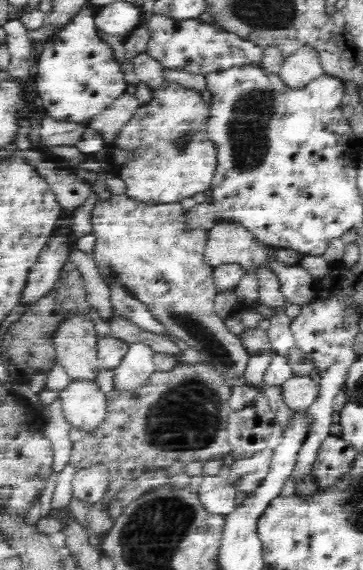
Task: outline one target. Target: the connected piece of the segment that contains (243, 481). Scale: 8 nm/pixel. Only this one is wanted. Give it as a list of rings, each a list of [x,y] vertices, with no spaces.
[[[265,448],[251,457],[232,461],[228,479],[234,490],[252,494],[266,478],[272,457],[273,451]]]

